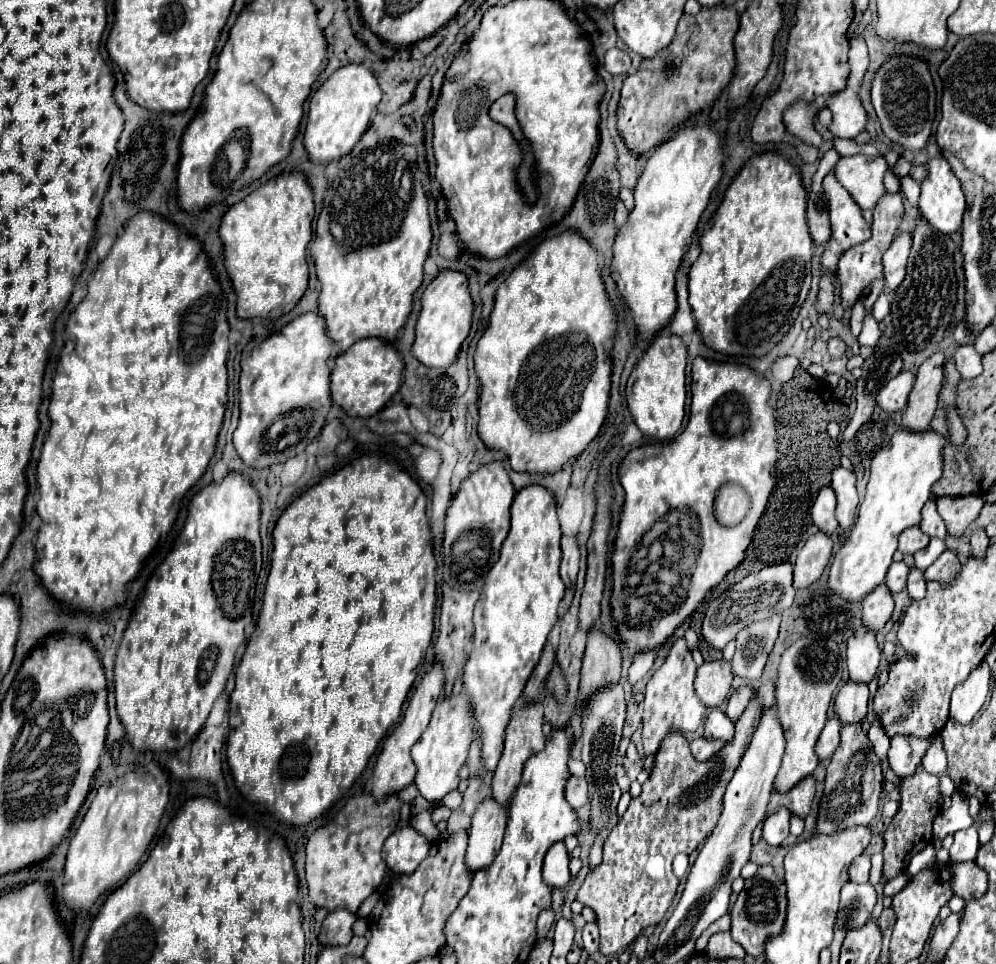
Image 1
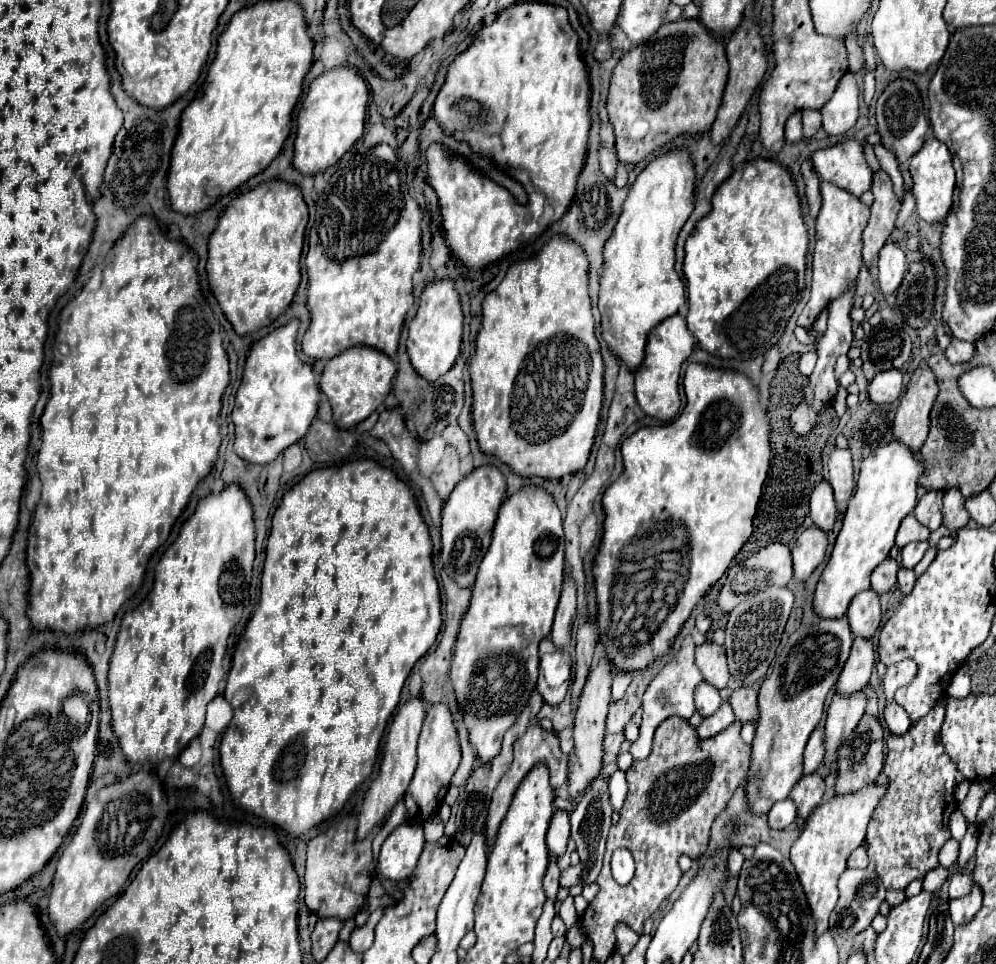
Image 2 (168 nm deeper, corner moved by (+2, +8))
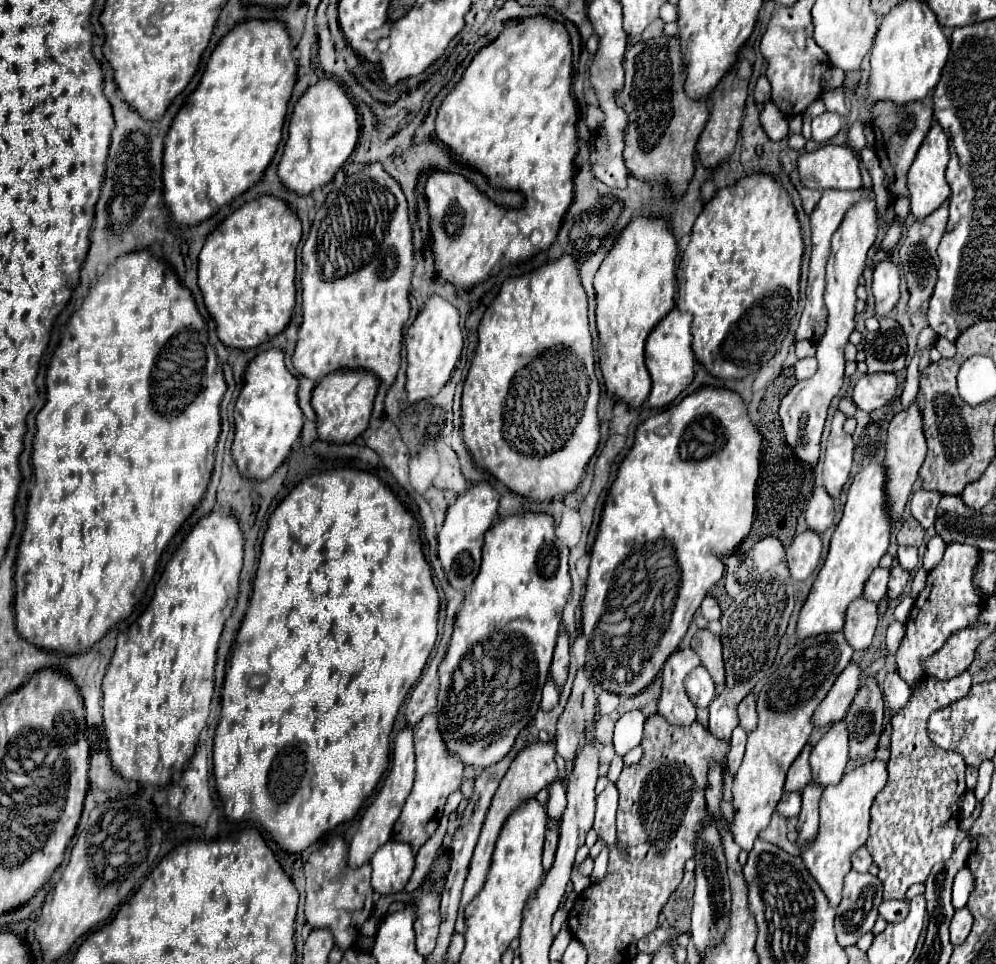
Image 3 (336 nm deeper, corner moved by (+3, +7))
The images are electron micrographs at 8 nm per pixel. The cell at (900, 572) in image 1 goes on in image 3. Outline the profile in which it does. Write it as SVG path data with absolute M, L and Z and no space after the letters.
M882 567L874 569L870 579L866 581L864 597L878 603L886 595L886 591L888 591L888 577L890 577L890 569L882 569Z

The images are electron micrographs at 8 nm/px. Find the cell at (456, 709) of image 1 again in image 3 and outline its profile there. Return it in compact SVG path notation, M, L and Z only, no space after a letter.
M430 713L422 717L420 723L414 727L414 741L416 741L416 779L414 787L402 807L402 813L394 825L394 839L410 843L414 853L428 841L428 837L438 829L440 819L444 815L444 803L446 797L456 791L462 783L462 769L464 763L458 755L450 753L446 747L446 741L438 729L438 717L436 713Z

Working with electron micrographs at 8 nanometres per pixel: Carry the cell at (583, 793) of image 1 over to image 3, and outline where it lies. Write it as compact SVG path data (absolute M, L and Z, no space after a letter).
M534 741L530 745L526 745L512 761L508 773L504 775L504 779L500 781L500 787L492 799L492 805L490 805L490 811L486 815L486 821L482 825L482 833L480 833L480 839L478 839L478 845L474 849L474 857L470 861L470 873L466 877L466 885L464 885L464 891L462 891L462 901L460 901L460 913L458 913L458 921L456 921L456 933L464 935L466 933L466 923L464 923L464 909L466 905L476 897L476 893L482 889L484 881L486 881L486 875L488 875L488 869L490 869L490 861L492 861L492 853L494 853L494 843L498 839L498 833L502 829L502 823L506 821L506 817L522 803L526 801L528 797L534 797L540 789L552 785L556 779L560 779L560 773L556 769L556 763L554 763L554 757L556 757L556 749L554 749L554 743L544 743L544 741Z

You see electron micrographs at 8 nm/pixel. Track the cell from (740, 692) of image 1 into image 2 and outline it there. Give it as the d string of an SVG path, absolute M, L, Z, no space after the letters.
M749 686L739 688L731 694L729 704L741 724L745 722L757 722L759 720L759 708L757 708L757 692Z

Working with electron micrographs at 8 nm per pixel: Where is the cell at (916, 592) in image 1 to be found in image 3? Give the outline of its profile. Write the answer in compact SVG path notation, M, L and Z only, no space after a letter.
M902 567L890 569L890 581L888 581L888 595L890 595L890 599L896 599L896 597L900 597L904 593L908 579L910 579L910 571L906 571Z

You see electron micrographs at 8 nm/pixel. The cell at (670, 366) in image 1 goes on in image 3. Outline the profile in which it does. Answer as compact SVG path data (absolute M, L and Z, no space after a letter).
M672 309L648 335L646 339L646 367L652 377L652 389L648 395L648 405L652 409L668 407L692 381L696 357L692 353L692 317L680 309Z

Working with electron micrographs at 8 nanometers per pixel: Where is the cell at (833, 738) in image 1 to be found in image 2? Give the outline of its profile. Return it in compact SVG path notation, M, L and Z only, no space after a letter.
M815 728L807 742L807 748L805 748L803 772L813 774L821 762L823 762L823 728Z

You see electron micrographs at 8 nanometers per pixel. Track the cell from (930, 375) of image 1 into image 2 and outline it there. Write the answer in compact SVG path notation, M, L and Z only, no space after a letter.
M917 368L911 376L909 388L903 394L895 420L893 438L919 452L929 432L929 412L937 398L937 380L929 368Z

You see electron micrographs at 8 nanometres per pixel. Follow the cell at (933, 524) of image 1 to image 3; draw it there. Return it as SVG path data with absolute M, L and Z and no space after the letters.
M920 489L920 491L916 491L912 495L912 503L910 503L912 515L914 515L914 519L924 529L934 525L934 521L936 521L936 507L938 507L940 497L942 497L940 493L936 493L936 491L924 491L924 489Z

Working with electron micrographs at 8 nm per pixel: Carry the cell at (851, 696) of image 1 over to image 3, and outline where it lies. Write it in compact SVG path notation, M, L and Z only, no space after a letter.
M836 721L830 725L830 729L824 733L824 737L814 745L810 753L810 765L812 765L812 779L818 779L820 785L834 785L840 781L844 769L848 763L848 731L846 721Z

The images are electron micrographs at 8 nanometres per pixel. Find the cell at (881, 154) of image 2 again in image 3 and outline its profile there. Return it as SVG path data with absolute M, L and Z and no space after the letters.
M892 221L890 229L886 231L886 237L882 239L882 249L890 249L894 243L898 243L900 237L902 237L902 223L900 221Z

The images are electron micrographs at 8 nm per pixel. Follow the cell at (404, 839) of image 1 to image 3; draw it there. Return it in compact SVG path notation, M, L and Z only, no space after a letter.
M390 839L372 857L372 889L388 895L400 893L414 869L414 851L408 843Z

